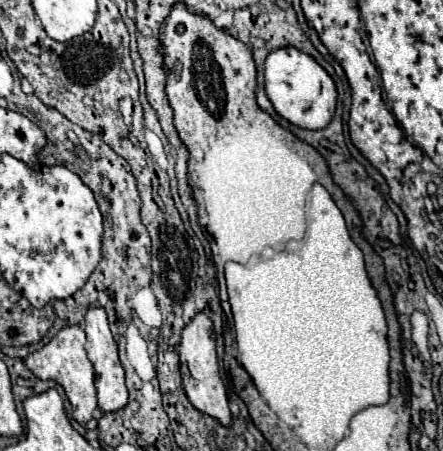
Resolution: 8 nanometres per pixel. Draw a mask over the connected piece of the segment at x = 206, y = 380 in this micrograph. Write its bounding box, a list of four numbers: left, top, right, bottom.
[180,313,232,427]

